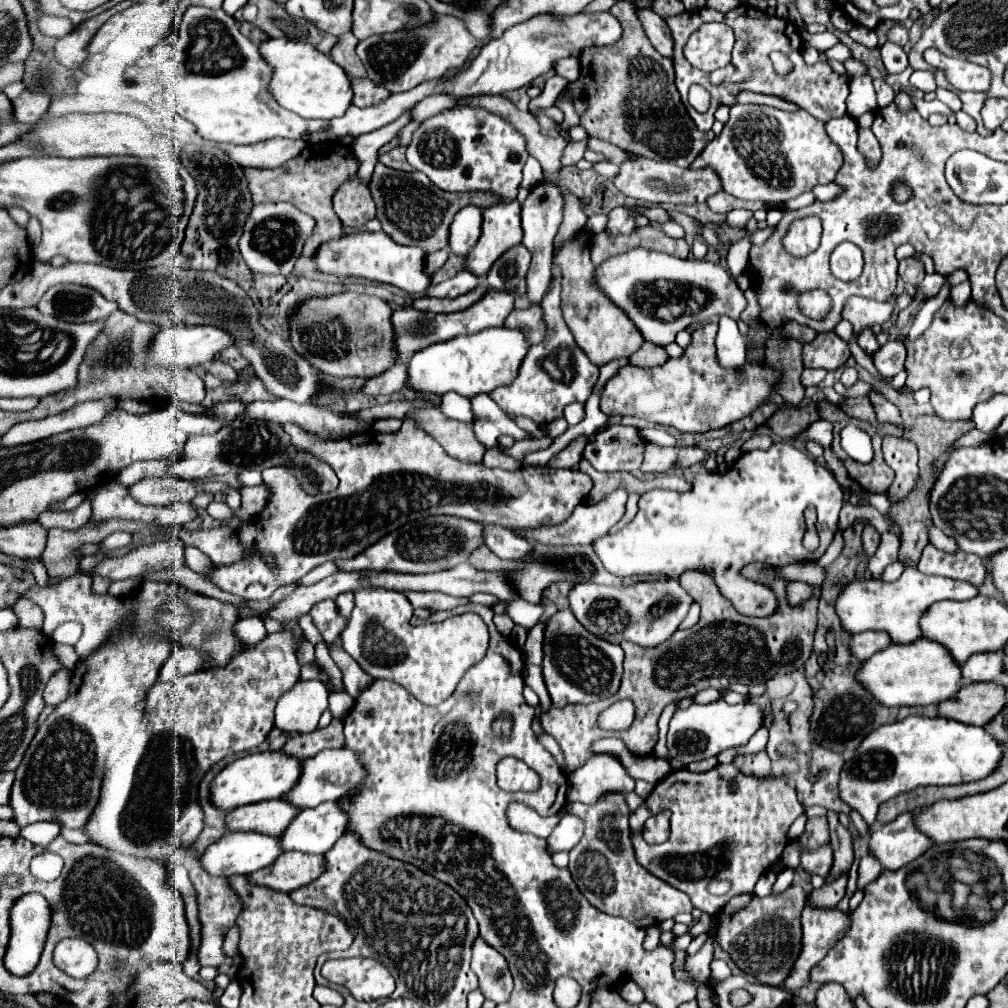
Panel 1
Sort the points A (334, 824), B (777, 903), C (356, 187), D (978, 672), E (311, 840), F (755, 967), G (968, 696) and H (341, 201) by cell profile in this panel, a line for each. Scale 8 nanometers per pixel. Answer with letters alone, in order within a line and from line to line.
A E
B F
C H
D
G

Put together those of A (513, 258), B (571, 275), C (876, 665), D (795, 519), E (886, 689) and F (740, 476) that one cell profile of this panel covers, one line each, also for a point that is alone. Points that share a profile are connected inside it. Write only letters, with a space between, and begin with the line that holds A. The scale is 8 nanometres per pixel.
A
B
C E
D F

